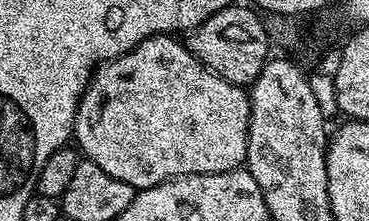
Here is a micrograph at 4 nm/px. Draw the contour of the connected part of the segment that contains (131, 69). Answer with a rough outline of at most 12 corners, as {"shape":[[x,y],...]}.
{"shape":[[179,38],[100,64],[87,162],[137,189],[237,170],[249,92]]}

